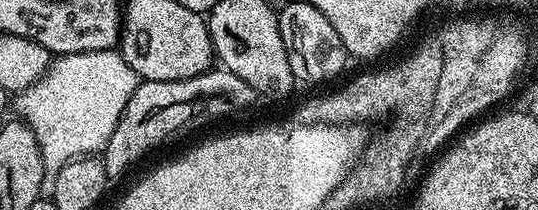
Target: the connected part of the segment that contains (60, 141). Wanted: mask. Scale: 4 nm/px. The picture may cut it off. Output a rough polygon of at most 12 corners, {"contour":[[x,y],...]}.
{"contour":[[118,49],[57,56],[16,99],[45,170],[105,152],[139,82]]}

